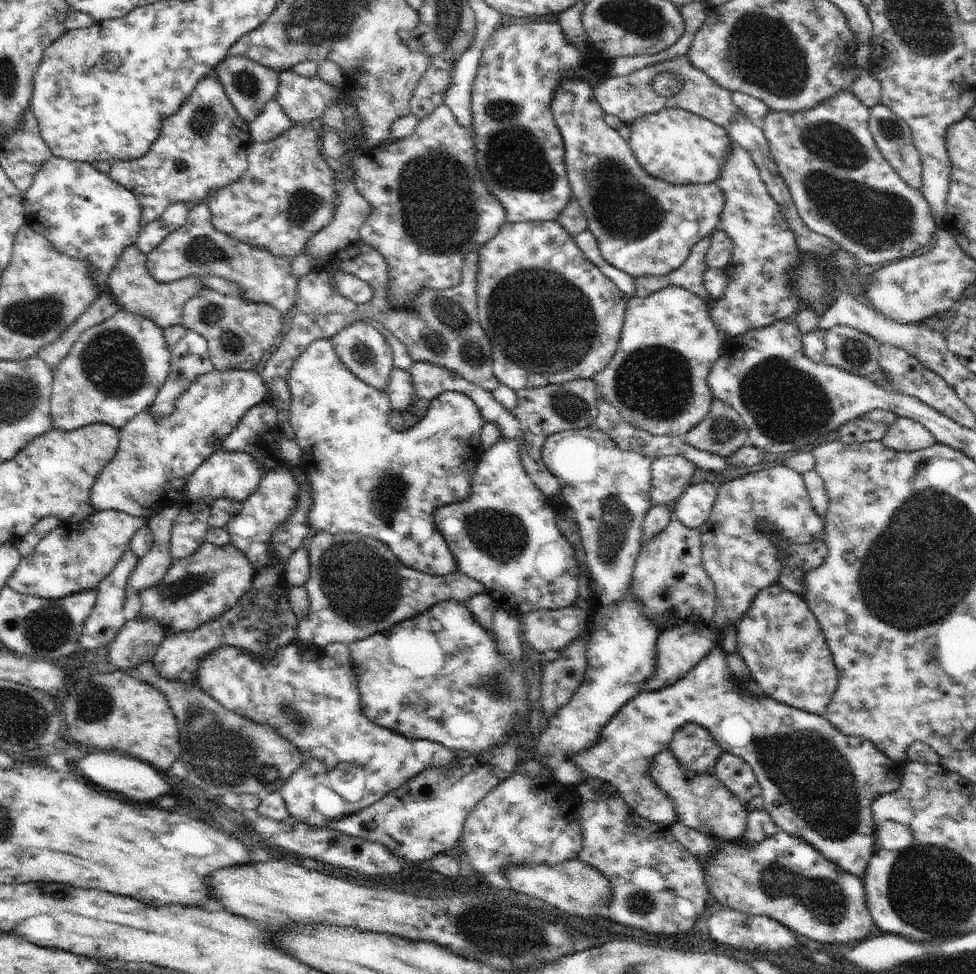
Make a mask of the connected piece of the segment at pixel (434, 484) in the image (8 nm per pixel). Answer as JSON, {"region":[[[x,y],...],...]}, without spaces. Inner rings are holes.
{"region":[[[331,338],[318,339],[294,360],[287,383],[291,394],[289,421],[296,435],[293,457],[310,477],[313,490],[311,534],[306,545],[320,531],[356,533],[384,542],[408,568],[437,577],[456,572],[454,555],[437,529],[433,514],[438,506],[460,502],[468,496],[472,475],[483,454],[481,430],[486,421],[476,403],[456,391],[442,393],[431,400],[426,416],[412,430],[396,432],[388,423],[391,408],[387,392],[362,382],[348,370],[338,358]]]}

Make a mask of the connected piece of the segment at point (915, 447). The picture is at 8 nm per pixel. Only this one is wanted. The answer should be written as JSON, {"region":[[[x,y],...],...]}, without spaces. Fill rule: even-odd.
{"region":[[[899,417],[890,426],[886,436],[881,440],[888,448],[913,453],[937,442],[930,430],[911,418]]]}

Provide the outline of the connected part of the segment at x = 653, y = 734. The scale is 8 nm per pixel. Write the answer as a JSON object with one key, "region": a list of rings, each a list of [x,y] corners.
{"region":[[[722,644],[714,645],[707,652],[707,655],[704,656],[704,658],[701,658],[699,663],[696,664],[684,678],[681,678],[672,686],[653,693],[640,693],[639,695],[636,695],[612,717],[612,720],[601,731],[597,743],[590,750],[584,751],[581,755],[573,757],[572,760],[582,770],[585,770],[588,776],[597,776],[614,785],[627,802],[627,805],[640,816],[647,818],[649,821],[656,821],[657,823],[673,824],[677,821],[675,805],[672,802],[672,799],[651,781],[651,774],[648,774],[648,769],[651,767],[654,755],[658,754],[661,750],[668,749],[670,741],[677,730],[688,723],[696,723],[701,727],[707,728],[710,731],[710,734],[716,739],[716,742],[722,747],[723,751],[741,756],[745,761],[748,761],[748,764],[753,768],[754,774],[762,789],[764,797],[763,808],[766,809],[766,812],[770,815],[770,818],[772,818],[774,824],[780,831],[787,832],[790,836],[795,836],[796,838],[806,841],[818,852],[821,852],[822,856],[827,858],[831,863],[838,865],[843,871],[849,872],[851,875],[857,876],[863,880],[865,866],[872,856],[872,847],[876,844],[876,835],[873,830],[875,824],[872,820],[871,811],[872,803],[876,800],[876,797],[894,792],[901,785],[901,780],[905,772],[906,760],[904,760],[904,762],[890,760],[867,738],[841,733],[840,730],[835,726],[832,726],[825,717],[788,706],[781,702],[776,702],[770,697],[757,697],[754,693],[741,691],[741,688],[737,687],[737,684],[735,683],[735,677],[733,676],[730,667],[727,665],[726,654],[724,653]]]}

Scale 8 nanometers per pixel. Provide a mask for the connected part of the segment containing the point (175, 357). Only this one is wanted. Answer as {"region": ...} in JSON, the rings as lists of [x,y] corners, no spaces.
{"region":[[[196,331],[188,332],[171,349],[171,369],[167,379],[161,386],[154,404],[149,412],[157,421],[167,419],[177,409],[177,403],[188,390],[188,387],[199,377],[214,371],[207,338]]]}

